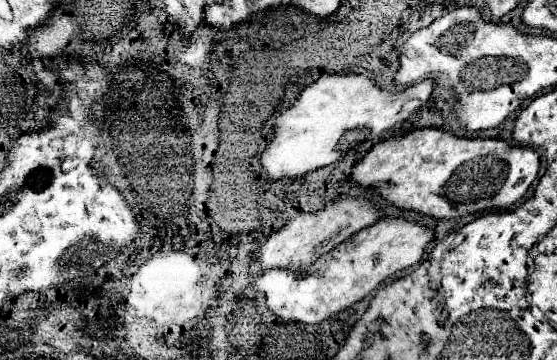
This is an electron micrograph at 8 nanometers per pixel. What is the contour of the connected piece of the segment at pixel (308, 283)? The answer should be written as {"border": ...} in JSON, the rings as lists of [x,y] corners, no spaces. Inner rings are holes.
{"border":[[[378,219],[370,229],[362,229],[332,249],[328,255],[320,257],[308,273],[296,275],[288,273],[288,269],[272,269],[256,277],[250,287],[266,297],[266,307],[276,317],[284,321],[316,325],[362,301],[370,291],[378,289],[378,285],[392,279],[400,271],[418,265],[430,241],[432,229],[412,223],[410,219]]]}

